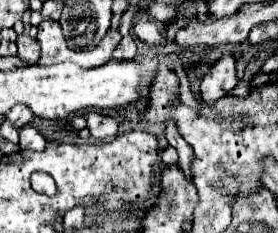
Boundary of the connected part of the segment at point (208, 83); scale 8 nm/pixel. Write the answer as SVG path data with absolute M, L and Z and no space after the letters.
M223 52L223 56L213 62L211 70L201 80L201 98L205 102L213 104L217 98L225 96L235 88L235 84L239 82L237 74L229 72L235 72L235 56L231 52Z

